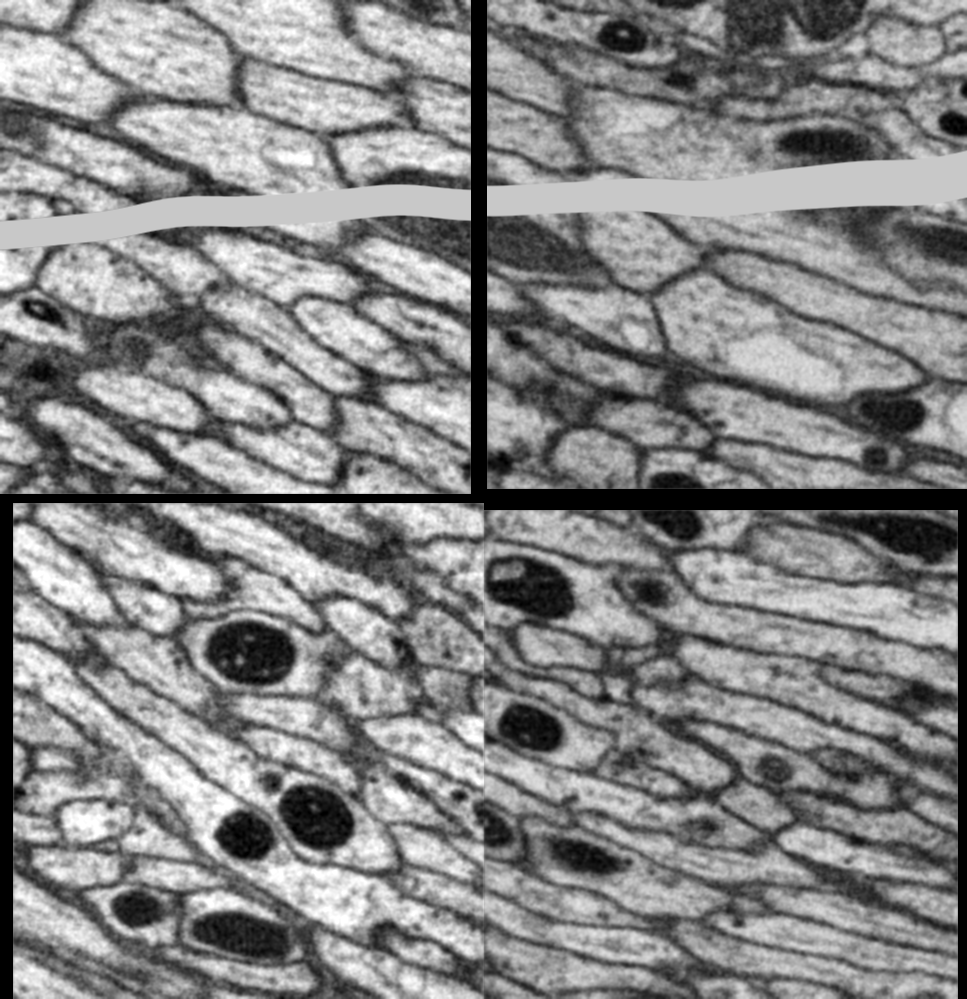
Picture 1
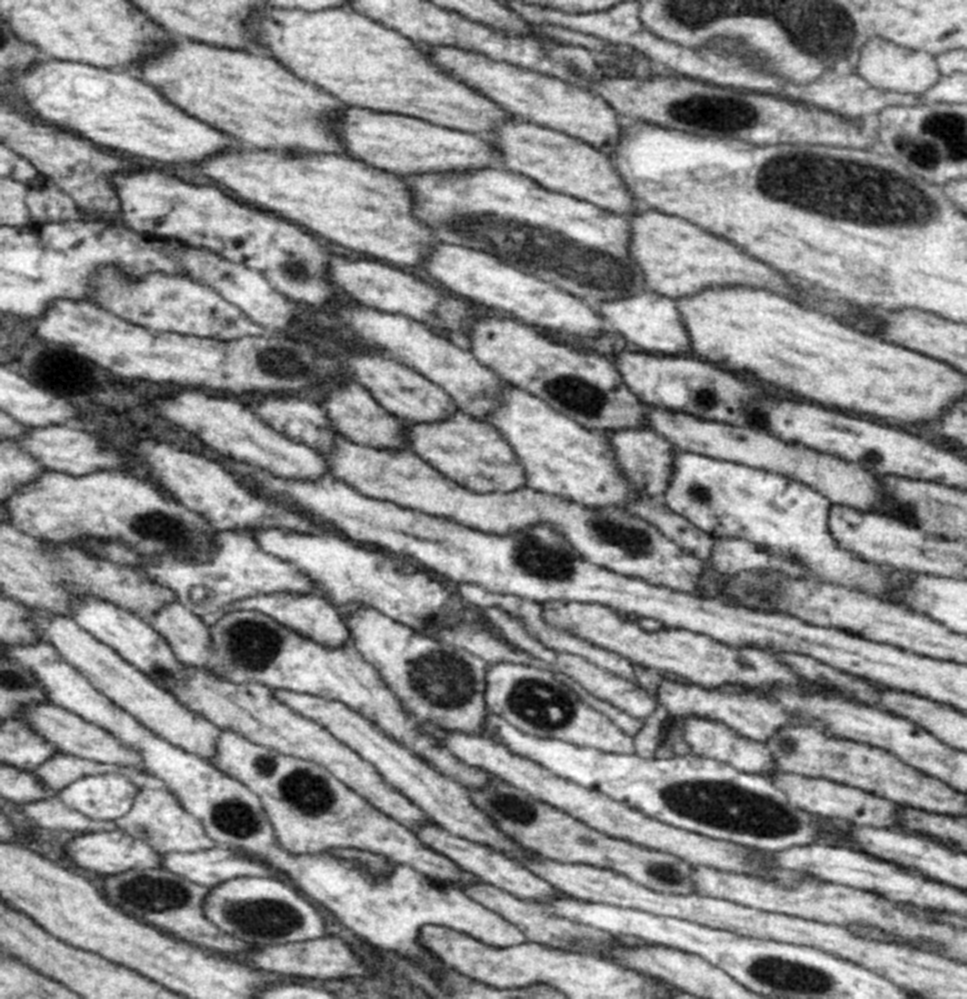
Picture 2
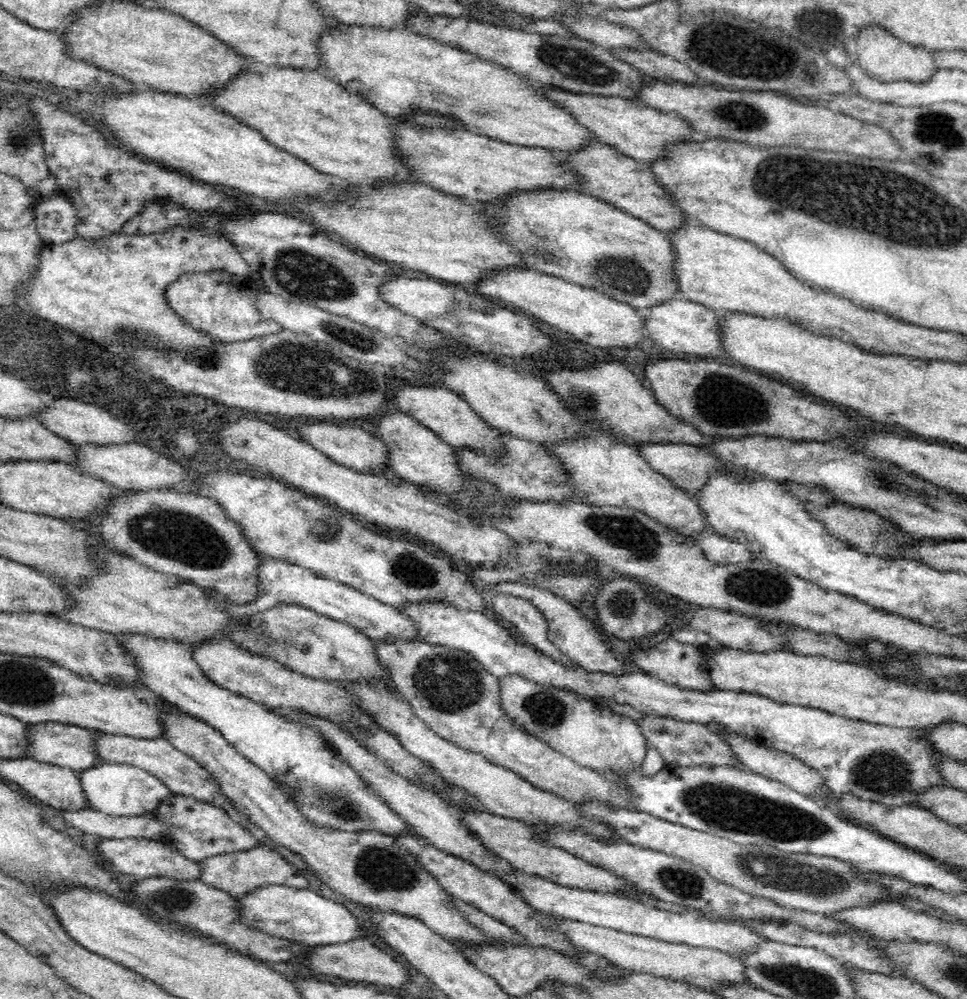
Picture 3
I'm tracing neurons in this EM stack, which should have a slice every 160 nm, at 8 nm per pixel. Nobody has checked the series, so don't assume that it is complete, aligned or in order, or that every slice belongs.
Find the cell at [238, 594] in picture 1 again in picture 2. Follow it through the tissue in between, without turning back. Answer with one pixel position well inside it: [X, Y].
[311, 617]

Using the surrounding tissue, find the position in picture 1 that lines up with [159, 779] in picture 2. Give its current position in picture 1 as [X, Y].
[172, 795]

